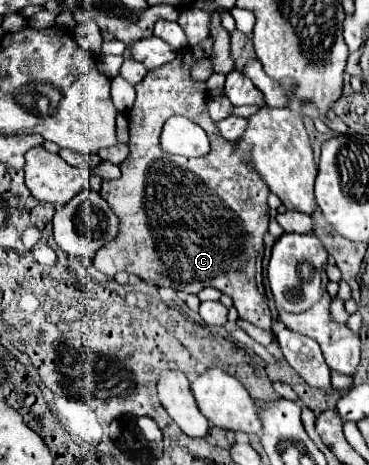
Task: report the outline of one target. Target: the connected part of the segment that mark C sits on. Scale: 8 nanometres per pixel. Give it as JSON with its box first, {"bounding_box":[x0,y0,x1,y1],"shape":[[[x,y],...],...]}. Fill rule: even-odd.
{"bounding_box":[94,50,272,332],"shape":[[[178,50],[176,52],[176,58],[174,62],[168,62],[166,66],[160,66],[158,70],[152,70],[144,76],[142,82],[136,84],[136,102],[132,106],[132,110],[128,112],[128,124],[130,124],[130,142],[128,142],[128,148],[130,148],[130,154],[126,156],[126,160],[120,164],[120,170],[122,170],[122,176],[118,180],[106,180],[102,182],[102,190],[100,190],[100,196],[110,204],[112,212],[118,216],[118,222],[120,222],[120,228],[118,228],[118,234],[114,240],[110,240],[108,244],[104,244],[96,256],[94,256],[94,266],[106,274],[106,276],[114,276],[116,272],[124,270],[128,274],[136,274],[140,276],[142,280],[150,280],[154,286],[168,286],[168,288],[174,288],[174,290],[180,290],[180,292],[186,292],[186,294],[198,294],[202,288],[206,286],[212,286],[212,288],[218,288],[222,294],[230,296],[234,300],[234,308],[238,310],[238,316],[266,332],[272,332],[270,324],[272,324],[272,318],[270,318],[270,310],[268,310],[268,300],[266,300],[266,294],[264,294],[264,288],[262,288],[262,258],[264,258],[264,234],[268,230],[268,204],[266,204],[266,198],[270,194],[270,190],[264,186],[264,182],[258,178],[258,174],[254,174],[254,170],[250,170],[250,166],[246,166],[246,162],[238,162],[238,158],[230,158],[230,150],[234,150],[234,144],[224,140],[214,122],[210,120],[208,116],[208,110],[206,110],[206,84],[204,82],[192,82],[190,80],[190,68],[192,64],[196,62],[196,58],[192,56],[192,50]],[[170,116],[184,116],[196,124],[200,124],[206,134],[208,134],[208,140],[212,144],[212,150],[208,156],[204,158],[178,158],[178,156],[168,156],[160,150],[160,132],[162,132],[162,126],[164,122],[170,118]]]}

